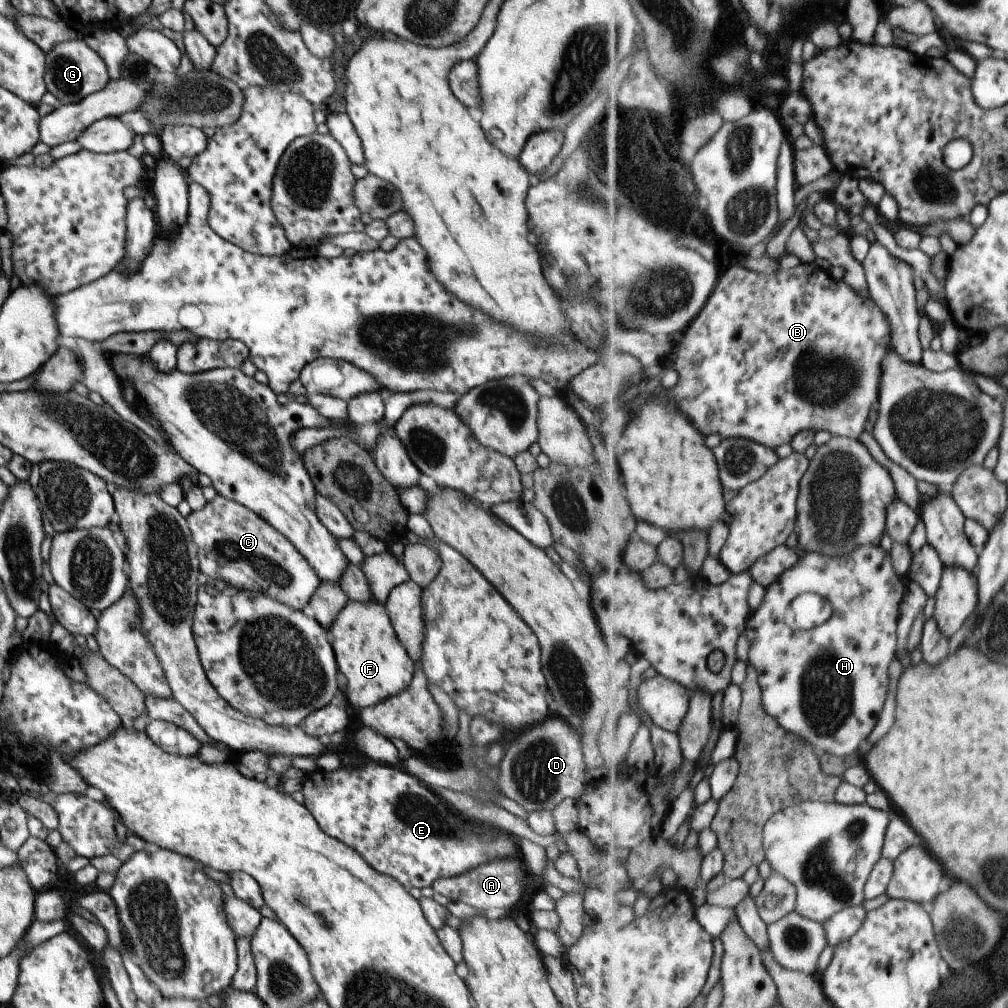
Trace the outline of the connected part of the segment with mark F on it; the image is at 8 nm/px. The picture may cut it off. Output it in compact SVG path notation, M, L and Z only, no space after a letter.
M348 600L346 605L335 615L327 634L334 652L338 674L341 678L340 701L353 712L373 706L384 701L387 697L392 697L400 690L406 689L409 681L418 673L416 663L407 656L405 649L395 636L385 607L375 600Z

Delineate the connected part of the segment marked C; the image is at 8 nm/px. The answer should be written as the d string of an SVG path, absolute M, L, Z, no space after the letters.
M215 495L201 510L190 511L185 517L198 560L198 572L209 579L219 579L239 590L257 591L287 603L295 610L307 610L307 602L320 581L303 555L278 530L266 523L252 510L238 502Z

